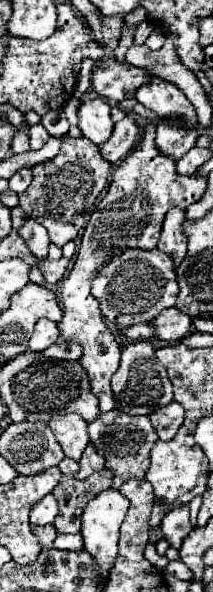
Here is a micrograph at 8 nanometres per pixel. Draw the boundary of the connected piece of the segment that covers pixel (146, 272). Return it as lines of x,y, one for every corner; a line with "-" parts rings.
127,249
119,257
115,257
107,267
95,277
91,285
91,293
101,305
103,317
115,327
131,327
139,323
153,321
163,309
175,307
179,285
173,267
173,255
163,253
159,249
141,251

